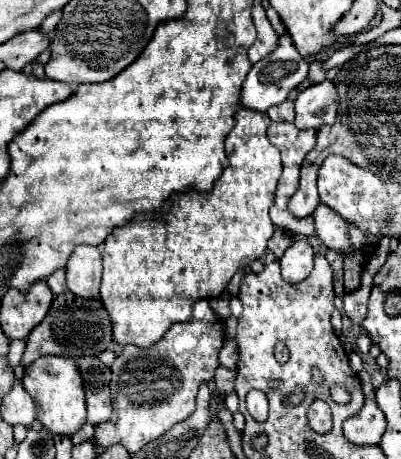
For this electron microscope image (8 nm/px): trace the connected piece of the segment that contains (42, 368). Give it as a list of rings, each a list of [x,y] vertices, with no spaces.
[[[40,357],[36,363],[26,367],[24,387],[36,403],[36,419],[48,429],[52,435],[74,435],[86,423],[86,403],[84,403],[84,387],[80,379],[80,371],[76,361],[70,357]]]

